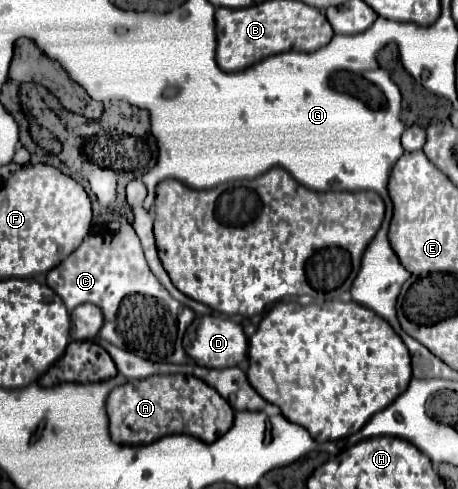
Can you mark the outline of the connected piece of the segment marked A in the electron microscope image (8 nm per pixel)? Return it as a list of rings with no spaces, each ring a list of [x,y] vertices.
[[[185,374],[151,376],[117,386],[107,398],[107,414],[111,438],[123,446],[151,444],[169,434],[189,434],[211,444],[231,428],[235,416],[231,406],[219,396],[219,392],[215,392],[215,388]]]

